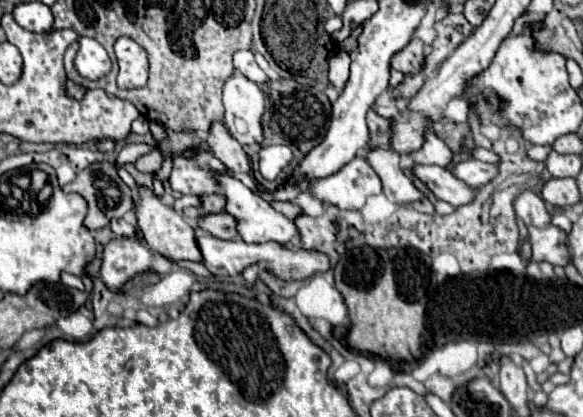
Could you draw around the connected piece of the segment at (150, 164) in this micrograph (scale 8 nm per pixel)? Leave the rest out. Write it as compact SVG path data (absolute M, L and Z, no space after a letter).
M165 132L165 134L157 134L157 148L155 148L151 154L141 156L141 158L135 162L135 168L137 168L137 170L153 174L153 172L157 172L157 170L161 168L161 164L163 164L163 150L161 150L159 142L161 142L163 138L167 138L167 132Z

